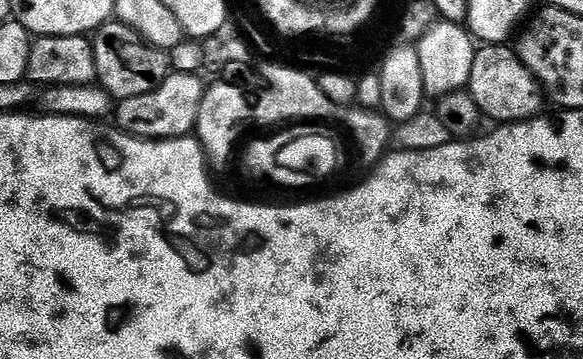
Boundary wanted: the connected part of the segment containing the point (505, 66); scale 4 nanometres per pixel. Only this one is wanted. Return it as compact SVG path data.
M486 44L477 47L474 70L470 70L467 91L472 93L481 113L487 119L489 116L492 120L500 120L496 122L501 125L515 124L517 120L531 120L542 112L540 84L526 70L515 51L504 44Z

